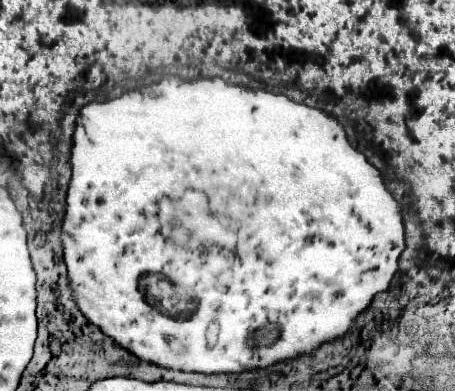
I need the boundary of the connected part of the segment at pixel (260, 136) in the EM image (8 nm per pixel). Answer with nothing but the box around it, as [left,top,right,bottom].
[60,63,404,375]

